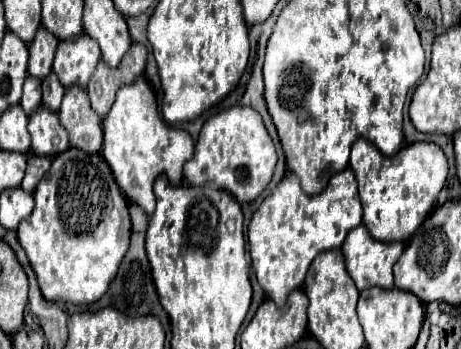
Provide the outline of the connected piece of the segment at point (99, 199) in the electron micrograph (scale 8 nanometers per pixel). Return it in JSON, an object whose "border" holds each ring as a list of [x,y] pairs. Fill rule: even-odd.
{"border":[[[69,148],[57,156],[35,188],[35,208],[17,228],[19,242],[37,274],[45,300],[97,302],[109,288],[129,248],[131,220],[107,162],[99,154]]]}

